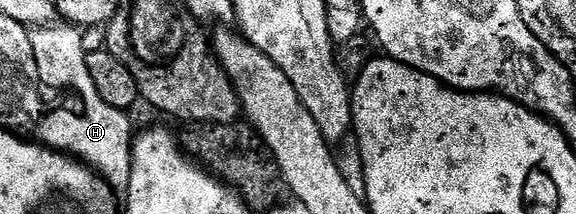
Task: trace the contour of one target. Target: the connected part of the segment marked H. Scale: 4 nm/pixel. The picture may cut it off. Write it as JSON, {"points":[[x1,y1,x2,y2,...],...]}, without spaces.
{"points":[[57,22,52,26,37,26,29,33,35,60,39,66,42,85,53,88,74,88,81,95,77,112,61,108,41,117,35,129,36,139,44,147,66,153,80,163,89,165,114,193,128,193,129,179,133,169,133,141,135,131,126,113,115,106,107,106,91,82,91,70,87,70,87,53,99,52,105,48,105,28,82,29]]}

